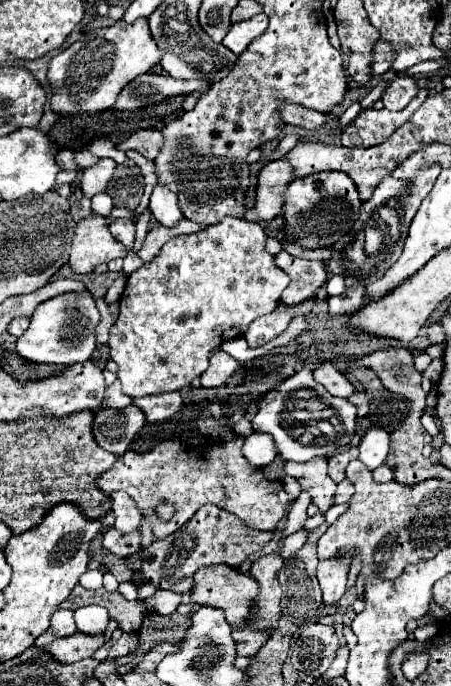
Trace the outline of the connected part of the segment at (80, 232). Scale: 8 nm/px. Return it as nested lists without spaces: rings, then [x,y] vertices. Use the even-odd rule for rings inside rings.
[[[89,213],[75,227],[67,265],[75,273],[91,273],[97,265],[125,255],[127,247],[111,237],[107,219],[97,213]]]

